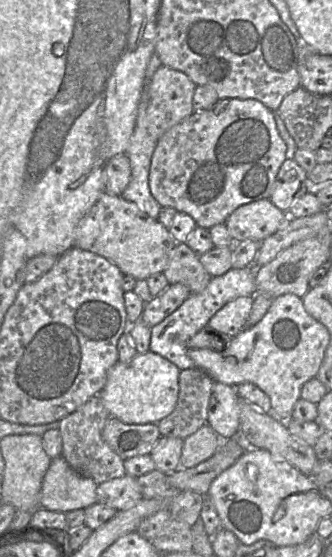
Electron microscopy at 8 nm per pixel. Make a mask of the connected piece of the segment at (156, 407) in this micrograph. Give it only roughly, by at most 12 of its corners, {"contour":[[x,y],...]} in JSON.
{"contour":[[159,354],[117,362],[98,394],[110,417],[158,423],[181,370]]}

